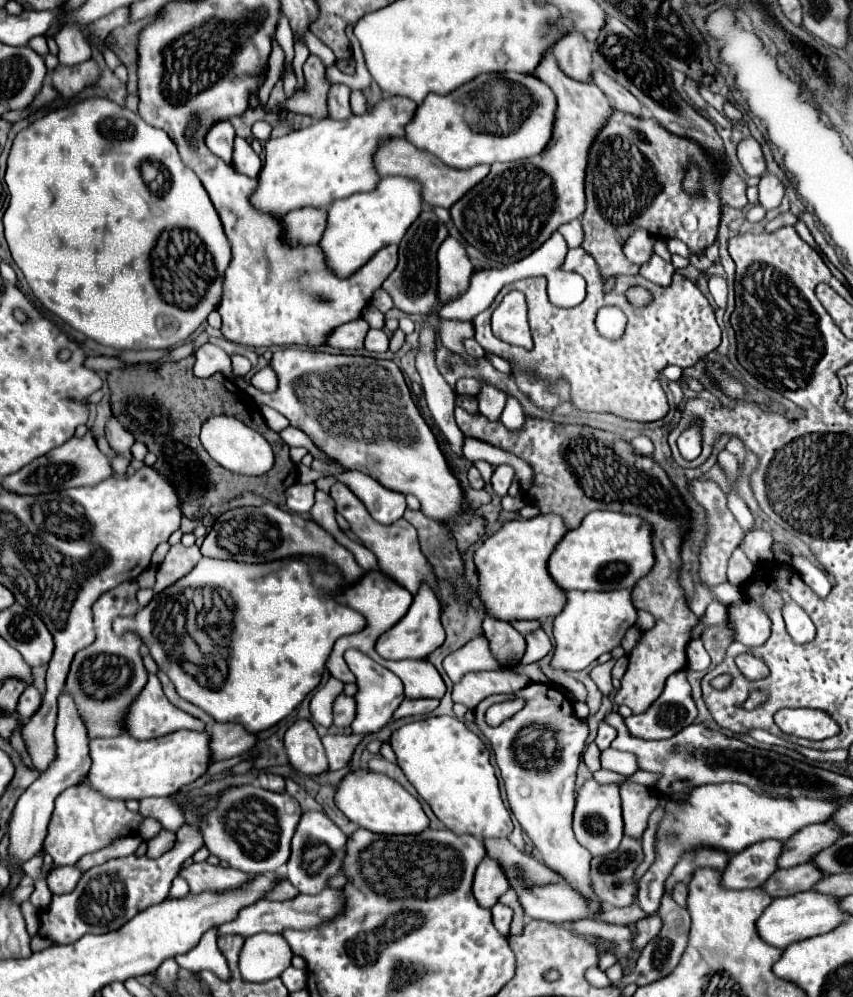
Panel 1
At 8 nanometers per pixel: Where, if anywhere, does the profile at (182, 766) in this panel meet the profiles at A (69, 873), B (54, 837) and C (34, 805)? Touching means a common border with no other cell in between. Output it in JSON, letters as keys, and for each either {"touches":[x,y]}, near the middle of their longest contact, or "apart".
{"A":"apart","B":{"touches":[102,795]},"C":{"touches":[89,758]}}

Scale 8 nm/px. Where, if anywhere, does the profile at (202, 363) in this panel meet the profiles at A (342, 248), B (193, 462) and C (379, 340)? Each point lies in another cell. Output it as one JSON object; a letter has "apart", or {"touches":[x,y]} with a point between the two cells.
{"A":"apart","B":{"touches":[213,374]},"C":"apart"}

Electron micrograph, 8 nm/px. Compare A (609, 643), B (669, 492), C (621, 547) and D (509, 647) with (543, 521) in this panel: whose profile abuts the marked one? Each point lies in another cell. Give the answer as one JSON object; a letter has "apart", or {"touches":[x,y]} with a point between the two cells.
{"A":{"touches":[562,607]},"B":{"touches":[557,515]},"C":{"touches":[547,564]},"D":{"touches":[498,619]}}

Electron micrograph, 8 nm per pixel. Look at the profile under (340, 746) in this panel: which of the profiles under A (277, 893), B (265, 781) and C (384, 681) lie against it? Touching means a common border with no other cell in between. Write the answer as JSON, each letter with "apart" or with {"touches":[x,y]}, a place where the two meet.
{"A":"apart","B":"apart","C":{"touches":[359,733]}}

